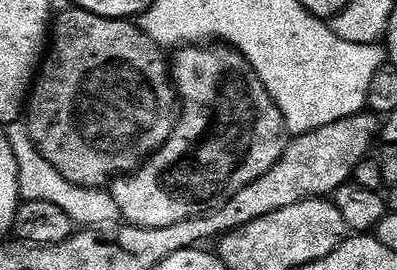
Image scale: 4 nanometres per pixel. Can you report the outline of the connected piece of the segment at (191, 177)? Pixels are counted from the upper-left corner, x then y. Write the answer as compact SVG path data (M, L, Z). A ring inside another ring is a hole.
M197 44L177 49L175 54L170 62L172 84L175 86L179 101L182 103L182 109L179 111L176 120L176 127L172 129L172 135L166 140L164 147L151 155L135 174L123 175L111 183L110 186L112 199L114 204L118 204L121 219L129 226L170 228L170 224L180 224L182 220L187 218L197 218L199 214L209 214L212 210L217 210L219 206L229 202L238 192L242 192L242 188L246 188L248 184L254 184L254 180L258 180L260 176L266 176L266 172L270 172L270 168L274 168L274 164L278 164L278 160L282 160L290 141L288 125L284 122L278 104L274 104L270 92L266 92L266 84L262 84L258 72L254 72L252 65L237 50L233 50L227 44Z

